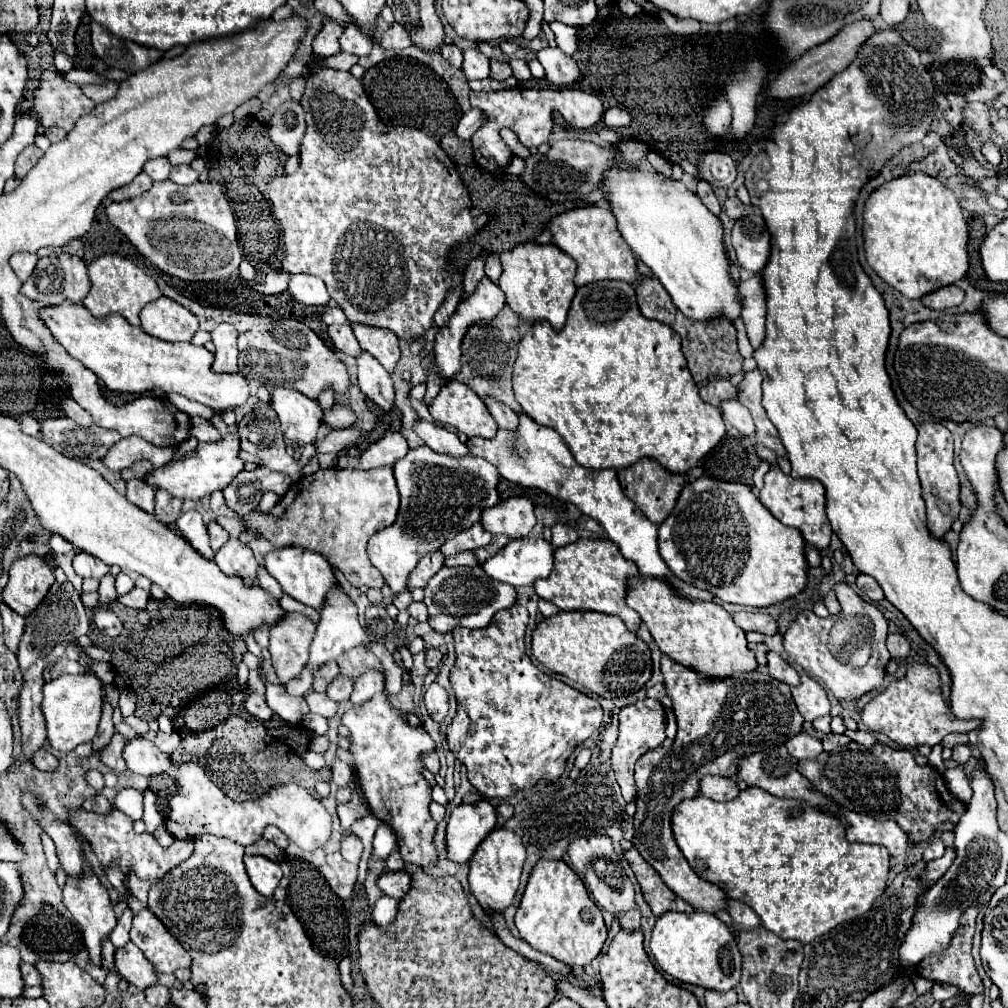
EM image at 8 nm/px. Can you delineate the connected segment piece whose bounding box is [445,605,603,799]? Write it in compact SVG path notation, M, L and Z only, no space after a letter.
M515 605L507 611L499 611L499 615L495 615L485 629L471 631L465 627L455 627L453 631L457 661L451 671L451 685L457 695L457 713L445 731L447 745L467 767L471 785L485 797L509 799L515 791L533 787L539 779L559 779L575 747L589 739L593 731L599 729L603 719L603 709L595 699L545 675L533 665L523 645L527 621L527 609Z

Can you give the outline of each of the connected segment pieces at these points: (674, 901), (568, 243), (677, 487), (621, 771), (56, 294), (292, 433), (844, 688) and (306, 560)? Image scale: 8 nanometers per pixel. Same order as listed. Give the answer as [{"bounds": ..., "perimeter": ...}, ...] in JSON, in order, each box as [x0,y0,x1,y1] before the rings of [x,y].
[{"bounds":[625,849,695,917],"perimeter":[[[629,849],[625,851],[625,859],[629,863],[629,867],[633,869],[641,889],[643,889],[643,897],[649,903],[651,911],[655,917],[667,913],[667,911],[683,911],[683,913],[693,913],[695,909],[691,905],[687,905],[687,901],[683,901],[679,895],[675,895],[659,877],[659,873],[639,855],[637,849]]]},{"bounds":[547,207,639,287],"perimeter":[[[601,207],[571,209],[553,217],[547,227],[551,231],[551,243],[577,261],[575,287],[583,287],[587,283],[595,283],[603,279],[619,279],[627,283],[637,281],[639,275],[637,275],[635,255],[619,235],[615,215],[611,215],[609,209],[601,209]]]},{"bounds":[619,459,687,525],"perimeter":[[[639,459],[637,463],[633,463],[631,467],[625,467],[619,471],[619,483],[623,493],[643,511],[643,515],[653,521],[655,525],[659,525],[663,519],[667,519],[667,515],[673,511],[675,501],[679,497],[679,491],[683,489],[683,485],[687,483],[687,475],[679,475],[679,473],[669,473],[665,471],[657,461],[653,459]]]},{"bounds":[611,699,665,801],"perimeter":[[[643,699],[643,701],[637,701],[633,705],[627,705],[621,709],[619,713],[619,739],[613,747],[613,755],[611,755],[611,765],[615,769],[615,777],[617,777],[617,783],[623,791],[623,799],[625,801],[633,801],[635,799],[635,781],[633,781],[633,767],[635,767],[635,761],[659,747],[665,739],[665,709],[663,705],[657,701],[657,699]]]},{"bounds":[21,253,91,305],"perimeter":[[[51,253],[37,261],[35,271],[23,283],[21,293],[41,305],[57,305],[57,303],[63,303],[65,299],[71,299],[73,303],[83,303],[89,289],[91,289],[91,283],[89,283],[87,265],[83,259],[69,253]]]},{"bounds":[273,387,321,445],"perimeter":[[[275,387],[273,409],[281,421],[281,431],[287,445],[307,445],[315,443],[319,429],[321,407],[317,399],[309,399],[299,391],[287,387]]]},{"bounds":[783,583,889,701],"perimeter":[[[837,583],[835,593],[841,603],[841,615],[821,619],[813,611],[803,611],[785,631],[783,645],[789,657],[809,675],[821,679],[837,699],[855,701],[883,685],[885,665],[889,661],[885,647],[887,621],[877,605],[863,601],[847,583]]]},{"bounds":[265,547,337,611],"perimeter":[[[277,547],[277,549],[273,549],[271,553],[265,555],[265,569],[269,571],[271,577],[275,577],[281,583],[283,591],[289,597],[293,597],[295,601],[309,605],[317,611],[321,611],[321,607],[323,607],[327,589],[333,589],[337,585],[337,577],[331,569],[331,563],[323,555],[319,555],[311,549],[305,549],[305,547]]]}]

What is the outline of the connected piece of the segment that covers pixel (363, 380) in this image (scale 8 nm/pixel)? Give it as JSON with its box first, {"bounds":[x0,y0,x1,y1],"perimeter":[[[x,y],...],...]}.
{"bounds":[357,355,395,411],"perimeter":[[[359,355],[357,359],[359,367],[359,387],[361,391],[383,411],[391,411],[395,407],[395,391],[393,381],[383,369],[379,361],[373,359],[373,355]]]}

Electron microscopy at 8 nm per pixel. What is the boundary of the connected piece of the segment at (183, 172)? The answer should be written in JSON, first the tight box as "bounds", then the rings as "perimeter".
{"bounds":[169,165,199,185],"perimeter":[[[177,165],[171,169],[171,175],[169,175],[169,179],[179,185],[191,185],[197,181],[197,177],[199,177],[197,171],[193,171],[189,165]]]}

